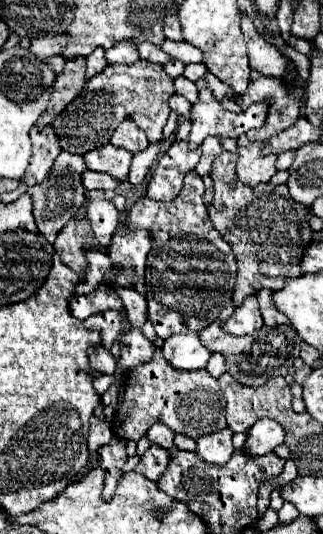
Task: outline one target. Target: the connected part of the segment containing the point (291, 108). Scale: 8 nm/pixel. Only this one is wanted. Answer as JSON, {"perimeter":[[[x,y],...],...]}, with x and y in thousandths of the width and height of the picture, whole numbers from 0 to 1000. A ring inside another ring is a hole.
{"perimeter":[[[799,142],[780,150],[762,176],[743,184],[743,199],[768,202],[786,191],[836,187],[836,210],[811,240],[774,243],[762,255],[774,262],[824,266],[854,247],[873,247],[879,240],[904,236],[929,221],[929,199],[935,199],[935,161],[898,161],[873,154],[867,146],[830,146]]]}

